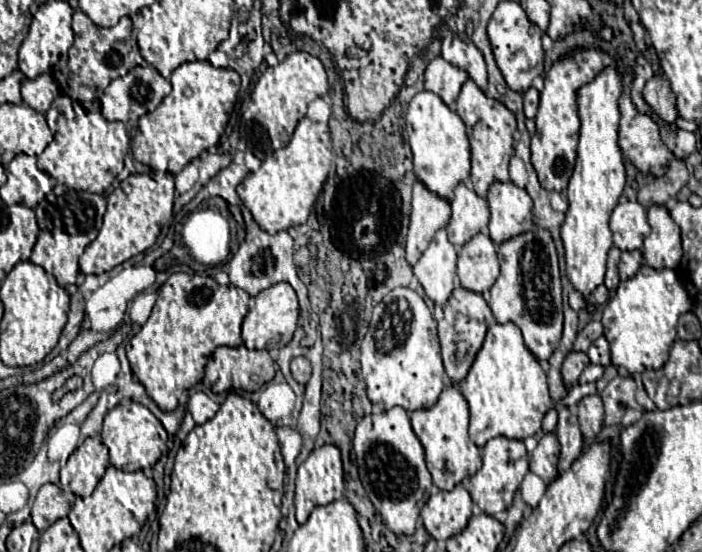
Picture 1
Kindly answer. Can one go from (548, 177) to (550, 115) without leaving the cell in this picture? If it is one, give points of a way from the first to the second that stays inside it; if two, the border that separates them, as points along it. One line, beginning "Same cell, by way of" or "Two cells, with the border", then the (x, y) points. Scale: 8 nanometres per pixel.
Same cell, by way of (549, 146)

